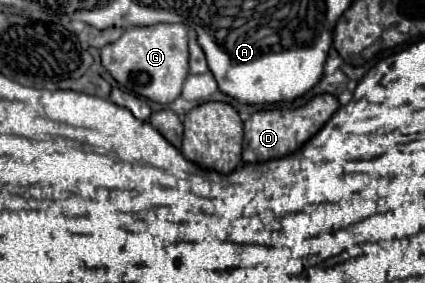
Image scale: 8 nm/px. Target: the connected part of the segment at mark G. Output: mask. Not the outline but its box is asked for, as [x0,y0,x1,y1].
[102,23,188,105]

